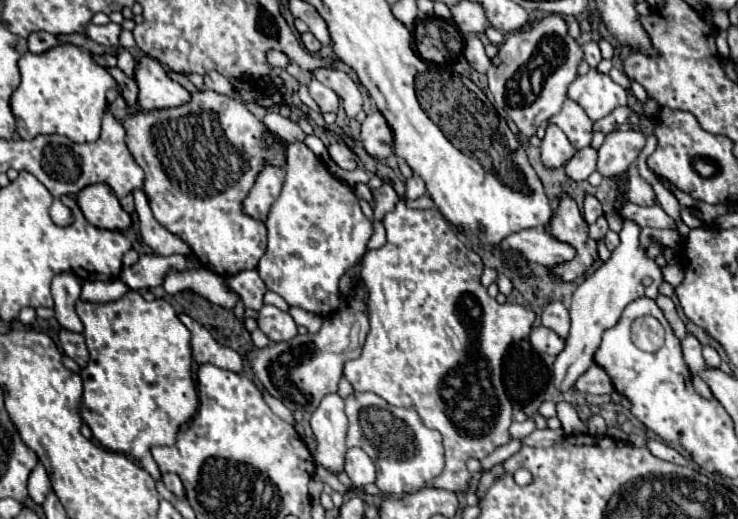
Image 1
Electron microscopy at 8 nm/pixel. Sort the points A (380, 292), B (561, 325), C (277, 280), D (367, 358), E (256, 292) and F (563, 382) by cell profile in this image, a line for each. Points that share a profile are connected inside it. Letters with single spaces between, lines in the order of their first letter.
A D
B
C
E
F

